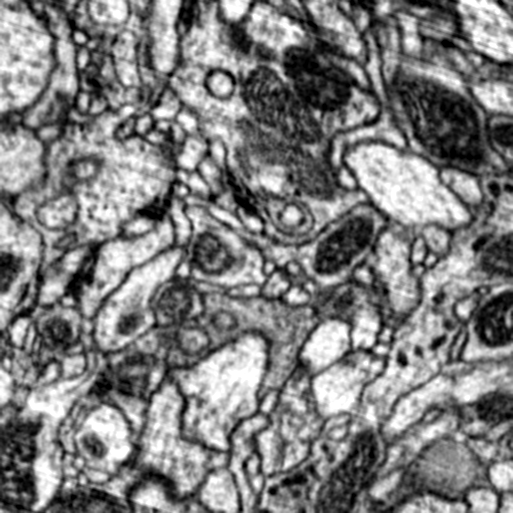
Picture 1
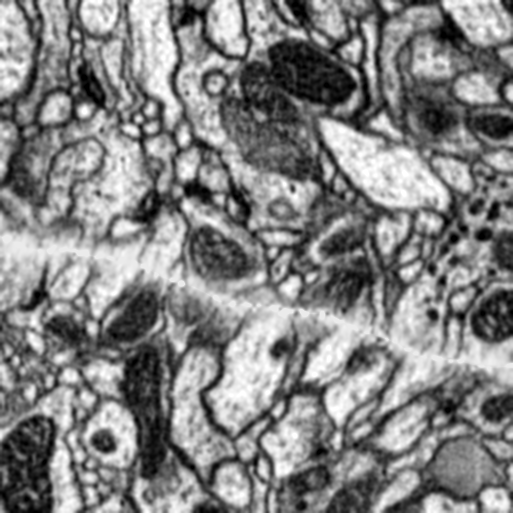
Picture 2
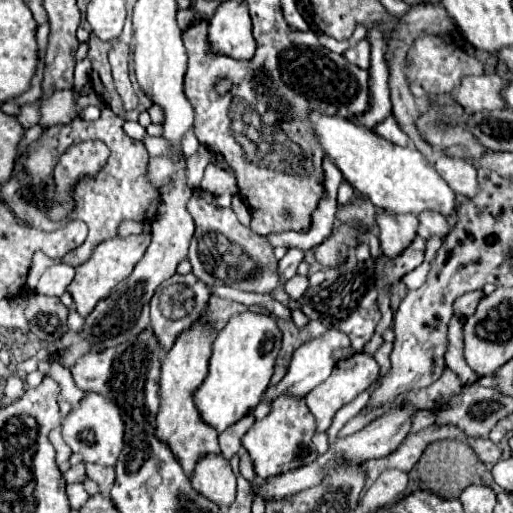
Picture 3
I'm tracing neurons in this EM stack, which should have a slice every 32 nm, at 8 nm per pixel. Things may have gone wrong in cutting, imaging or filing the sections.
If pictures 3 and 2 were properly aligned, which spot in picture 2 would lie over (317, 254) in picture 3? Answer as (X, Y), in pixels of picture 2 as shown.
(312, 250)

